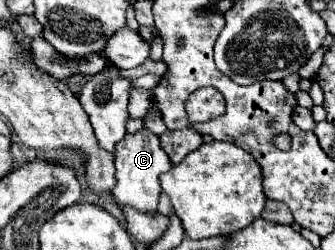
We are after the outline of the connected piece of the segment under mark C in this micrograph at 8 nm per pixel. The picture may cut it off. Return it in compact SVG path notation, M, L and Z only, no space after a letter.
M147 128L135 134L125 134L125 138L115 148L115 168L117 168L117 174L115 174L117 186L113 188L113 202L119 208L133 206L141 212L155 212L159 192L161 192L159 176L173 168L169 162L169 156L165 156L165 150L161 148L159 138Z

